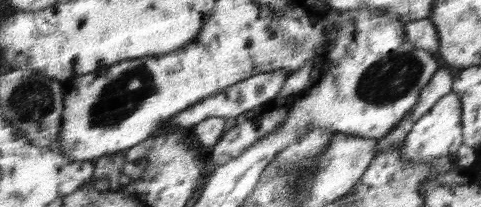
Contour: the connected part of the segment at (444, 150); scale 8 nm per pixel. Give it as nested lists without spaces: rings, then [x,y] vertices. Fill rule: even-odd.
[[[453,91],[434,105],[428,114],[409,131],[408,137],[401,143],[401,158],[405,162],[429,162],[457,153],[462,141],[462,104],[460,97]]]

